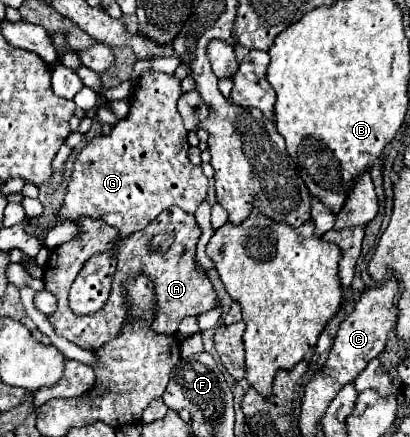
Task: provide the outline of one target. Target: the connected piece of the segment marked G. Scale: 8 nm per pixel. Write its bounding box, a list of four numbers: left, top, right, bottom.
[54,72,208,236]

